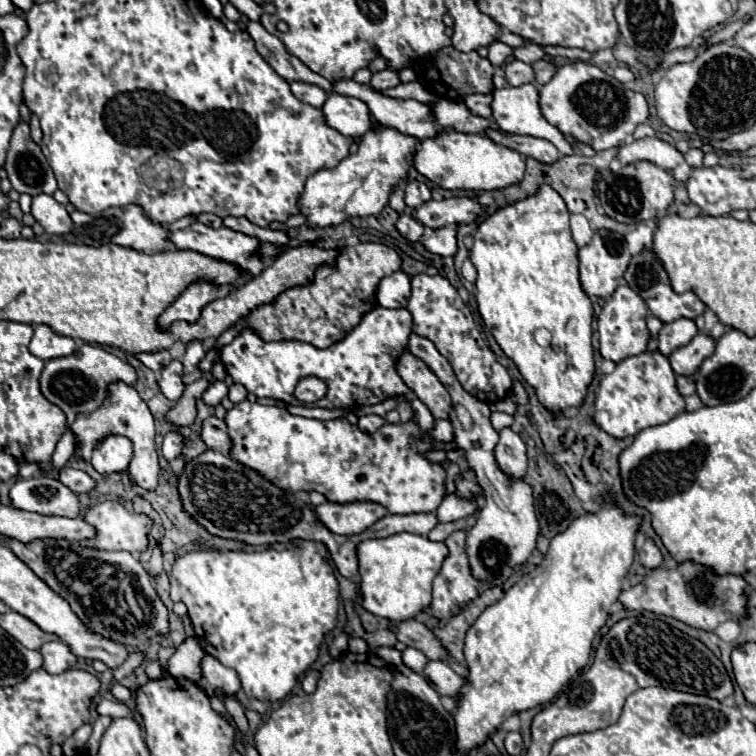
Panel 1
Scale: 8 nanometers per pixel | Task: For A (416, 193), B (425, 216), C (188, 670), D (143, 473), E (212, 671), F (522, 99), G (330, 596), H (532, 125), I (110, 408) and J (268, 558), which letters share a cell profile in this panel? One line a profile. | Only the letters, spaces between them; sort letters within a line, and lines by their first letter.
A
B
C
D I
E
F H
G J

